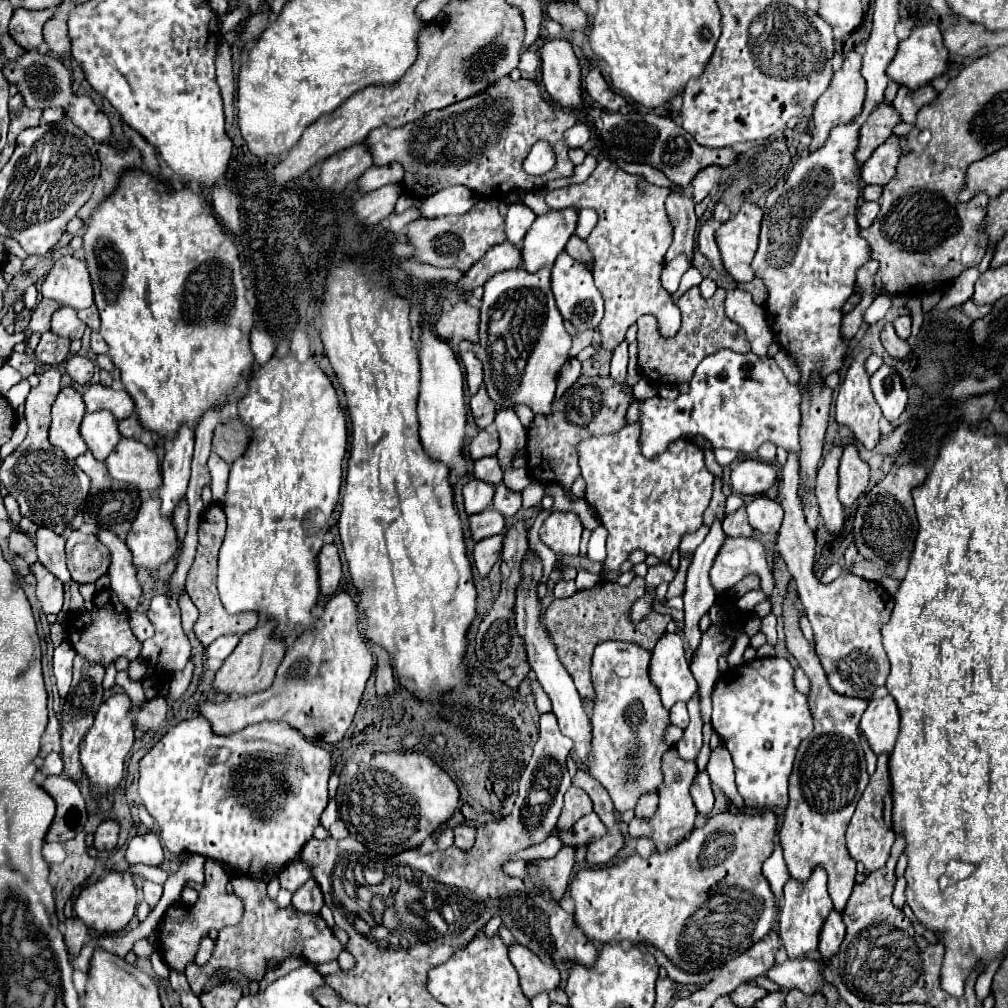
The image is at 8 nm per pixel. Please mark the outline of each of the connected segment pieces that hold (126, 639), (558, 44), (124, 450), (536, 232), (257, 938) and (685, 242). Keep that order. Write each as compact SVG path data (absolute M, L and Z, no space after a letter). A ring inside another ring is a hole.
M102 589L94 595L94 609L90 611L90 623L80 631L72 647L80 657L84 657L90 663L98 663L104 669L112 665L118 657L126 657L130 661L138 659L142 643L138 643L136 637L132 635L132 629L128 623L128 611L116 599L116 593L112 589Z
M548 41L540 49L542 59L542 83L550 97L568 109L582 107L580 89L580 65L570 41Z
M122 439L106 459L112 479L134 485L138 491L154 493L162 487L158 457L136 439Z
M568 207L536 217L522 243L522 267L526 271L534 273L544 265L554 265L576 229L576 215L578 209Z
M240 875L232 879L232 885L234 885L234 893L244 901L244 915L238 925L220 929L214 941L214 953L204 967L196 963L190 963L186 967L184 975L190 983L190 989L196 995L204 991L204 983L212 977L216 969L238 969L250 981L260 981L268 959L284 961L288 957L298 957L298 959L306 957L308 961L326 963L336 959L344 949L344 945L334 937L332 929L326 925L326 921L320 915L296 911L292 905L280 907L274 899L270 899L266 895L266 881L252 881L250 877Z
M670 187L670 195L666 197L666 211L674 221L674 241L666 251L664 259L672 261L676 255L686 253L692 255L694 249L694 233L696 233L696 215L692 193L684 187Z

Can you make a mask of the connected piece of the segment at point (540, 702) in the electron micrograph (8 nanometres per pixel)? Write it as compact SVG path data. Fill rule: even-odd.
M538 681L532 683L532 689L534 689L534 699L536 699L536 709L538 709L540 713L548 713L548 711L552 711L550 699L546 697L546 693L544 693L544 689L538 685Z

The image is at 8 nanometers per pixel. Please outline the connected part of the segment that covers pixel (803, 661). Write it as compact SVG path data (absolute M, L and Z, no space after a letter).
M790 579L788 591L782 601L782 619L784 619L784 635L786 635L786 649L796 657L798 665L810 679L810 693L808 693L808 709L814 719L812 733L800 743L794 769L788 781L788 807L784 815L784 825L778 831L778 841L784 851L784 861L792 879L806 881L814 867L824 867L828 873L828 893L834 903L834 909L842 911L850 897L850 887L854 887L856 875L856 861L850 857L844 833L854 815L856 803L860 801L866 785L866 761L864 751L860 745L858 735L858 721L868 705L862 699L838 697L826 685L826 673L816 657L814 649L802 635L798 627L798 609L794 607L796 601L796 581Z

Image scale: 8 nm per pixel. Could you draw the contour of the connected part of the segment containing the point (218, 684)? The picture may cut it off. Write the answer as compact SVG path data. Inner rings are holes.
M274 621L258 623L252 631L240 637L240 643L236 645L236 649L226 657L222 667L216 671L214 689L224 695L232 695L232 693L244 695L244 693L256 693L256 691L268 689L274 681L274 675L276 675L278 663L284 657L284 651L286 651L286 643L282 639L274 639Z

